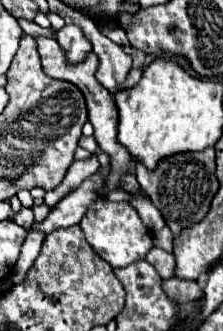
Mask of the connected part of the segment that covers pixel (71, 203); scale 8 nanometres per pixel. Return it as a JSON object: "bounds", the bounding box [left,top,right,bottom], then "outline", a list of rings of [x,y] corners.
{"bounds":[31,174,101,236],"outline":[[[93,174],[91,178],[87,178],[79,188],[75,188],[73,192],[69,192],[67,196],[63,196],[47,214],[47,218],[43,222],[35,222],[31,226],[31,230],[39,230],[45,236],[51,234],[53,230],[59,228],[67,228],[73,224],[81,222],[81,216],[85,216],[85,208],[89,206],[89,200],[99,198],[97,188],[101,188],[101,176]]]}

